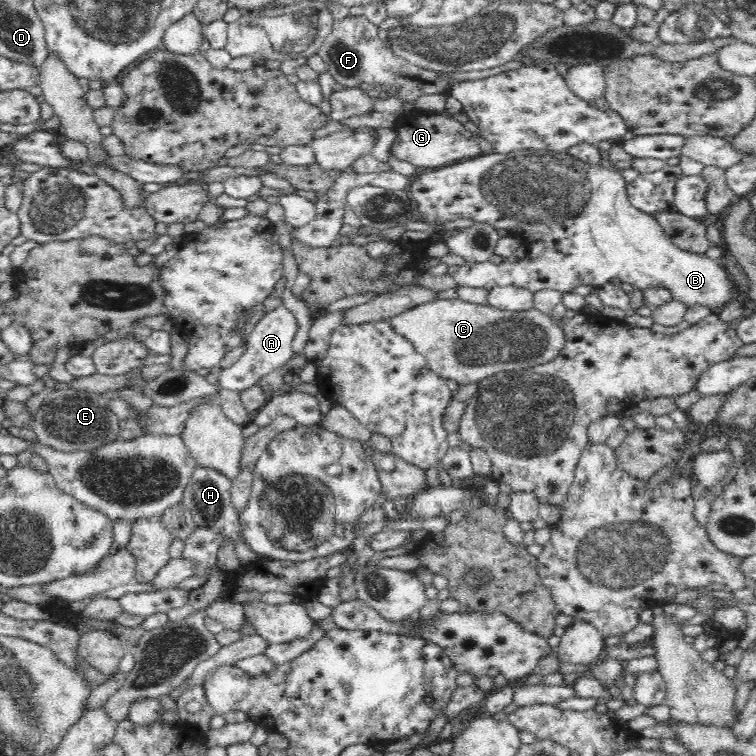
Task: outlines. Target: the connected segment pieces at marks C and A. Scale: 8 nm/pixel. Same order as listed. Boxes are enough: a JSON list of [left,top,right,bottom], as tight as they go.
[[388,298,566,384],[214,304,298,393]]

